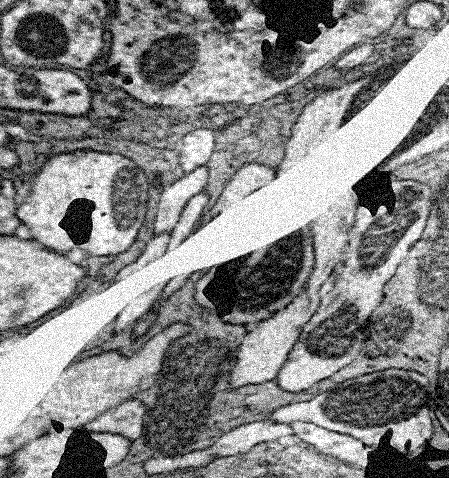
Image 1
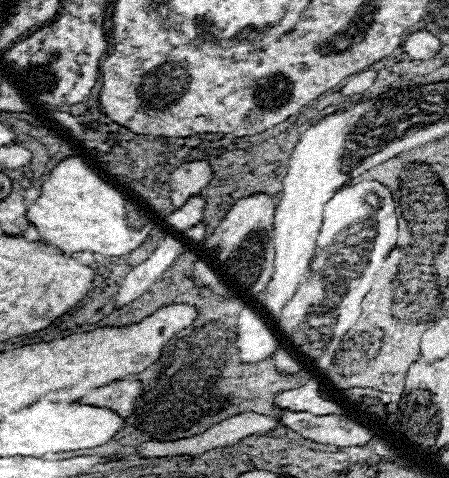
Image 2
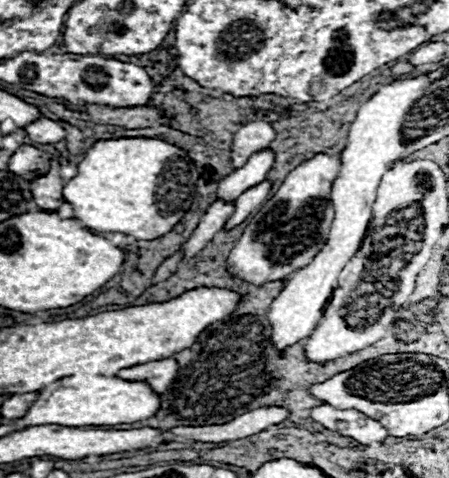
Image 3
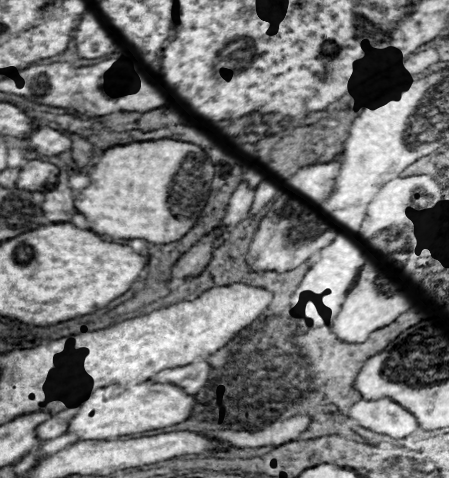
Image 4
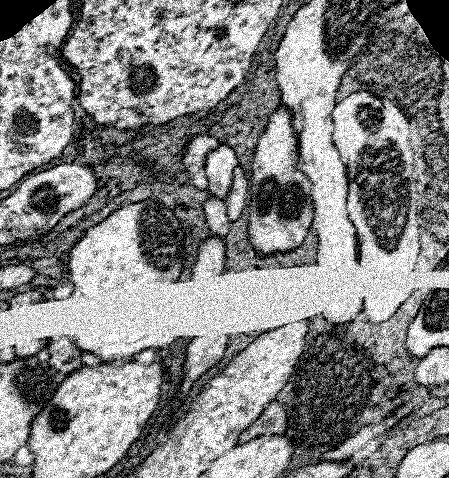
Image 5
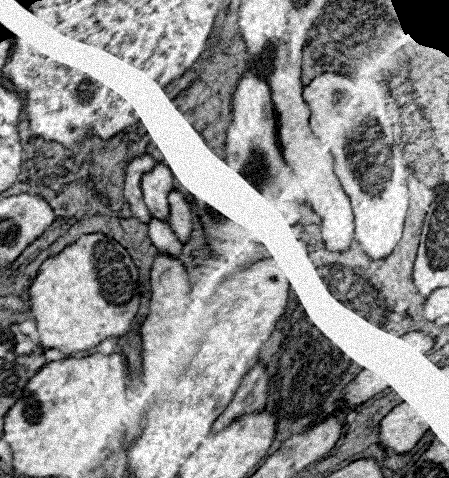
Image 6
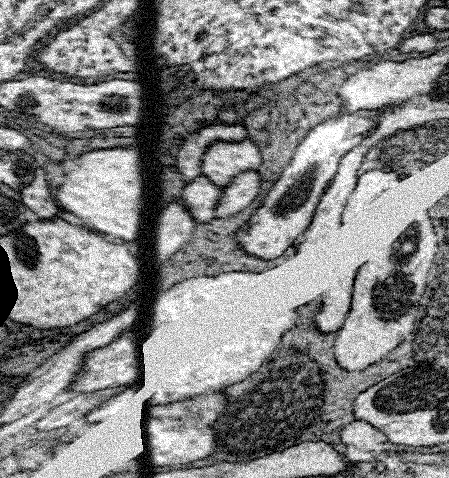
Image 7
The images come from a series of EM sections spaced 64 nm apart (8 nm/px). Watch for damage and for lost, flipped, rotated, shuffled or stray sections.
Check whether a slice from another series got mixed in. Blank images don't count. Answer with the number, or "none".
none

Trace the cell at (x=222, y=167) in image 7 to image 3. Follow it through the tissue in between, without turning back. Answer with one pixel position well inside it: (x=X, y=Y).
(x=257, y=170)

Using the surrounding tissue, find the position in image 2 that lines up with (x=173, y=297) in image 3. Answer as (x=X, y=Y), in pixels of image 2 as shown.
(x=143, y=312)

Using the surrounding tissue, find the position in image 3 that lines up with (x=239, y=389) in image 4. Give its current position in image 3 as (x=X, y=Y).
(x=212, y=384)

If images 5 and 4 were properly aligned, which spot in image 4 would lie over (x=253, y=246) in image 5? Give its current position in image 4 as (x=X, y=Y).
(x=257, y=243)

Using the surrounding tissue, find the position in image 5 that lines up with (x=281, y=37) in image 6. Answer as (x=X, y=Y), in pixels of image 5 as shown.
(x=317, y=65)

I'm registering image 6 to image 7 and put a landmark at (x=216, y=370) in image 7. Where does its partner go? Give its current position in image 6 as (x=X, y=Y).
(x=255, y=329)

